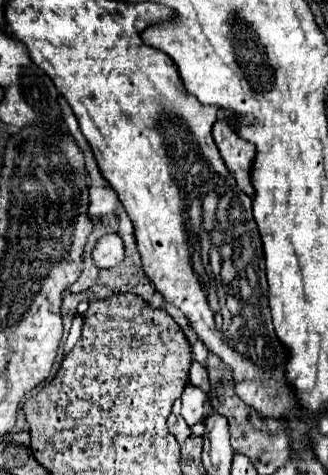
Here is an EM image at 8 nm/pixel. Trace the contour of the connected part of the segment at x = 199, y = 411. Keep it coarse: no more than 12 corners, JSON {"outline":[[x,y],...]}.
{"outline":[[186,385],[182,417],[188,425],[203,420],[208,397],[200,387]]}

